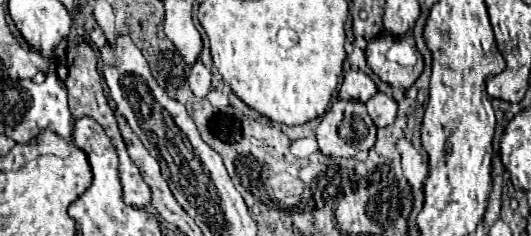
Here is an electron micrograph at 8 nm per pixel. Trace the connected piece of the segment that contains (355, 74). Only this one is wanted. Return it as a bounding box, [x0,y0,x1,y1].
[340,67,378,103]

